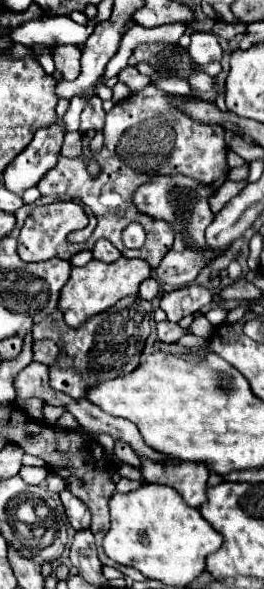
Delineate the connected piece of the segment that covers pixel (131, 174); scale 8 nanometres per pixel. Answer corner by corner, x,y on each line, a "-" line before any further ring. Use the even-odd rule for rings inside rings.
151,81
145,89
117,103
107,113
103,127
105,145
97,155
93,155
88,144
96,133
91,129
83,135
83,155
73,159
59,155
57,165
37,183
37,189
41,195
69,195
83,201
83,205
93,211
97,217
97,227
91,239
79,245
79,251
91,249
99,239
109,239
123,257
141,257
151,265
151,269
155,269
173,245
173,227
163,219
149,219
149,215
141,215
141,211
133,207
133,191
157,175
187,175
199,183
215,183
229,171
223,129
189,119
185,111
177,111
177,107
173,107
169,93
161,91
155,81
-
89,161
97,161
101,165
97,177
87,171
-
133,221
141,223
147,233
147,241
141,249
127,249
121,241
123,229

